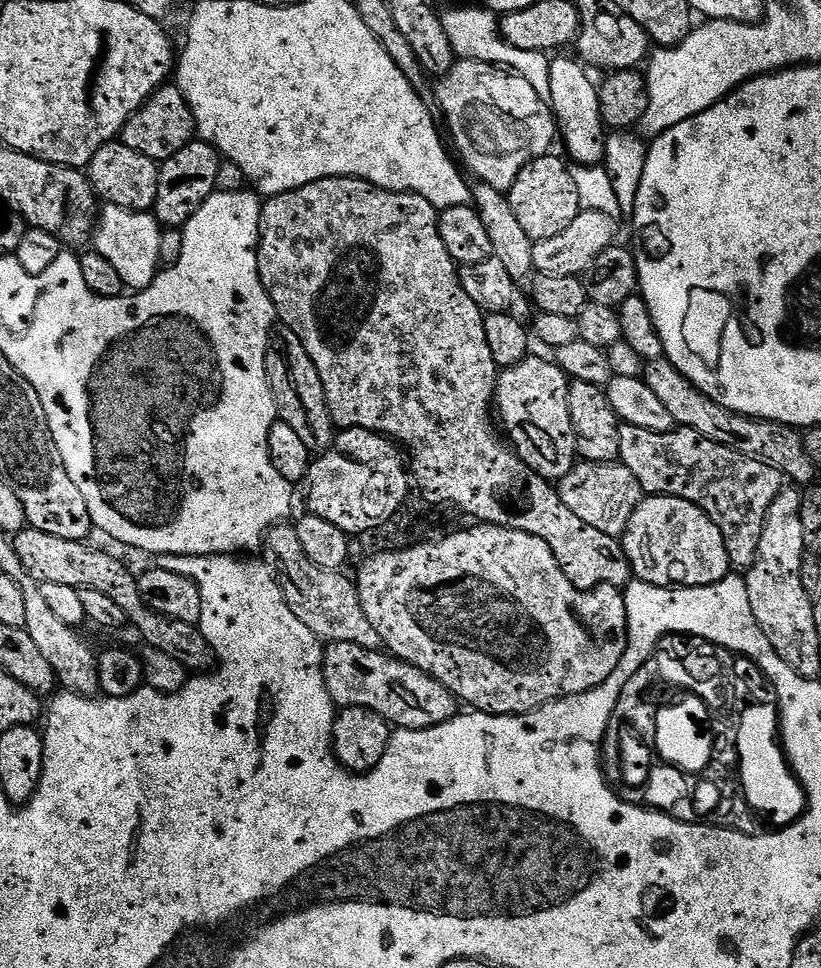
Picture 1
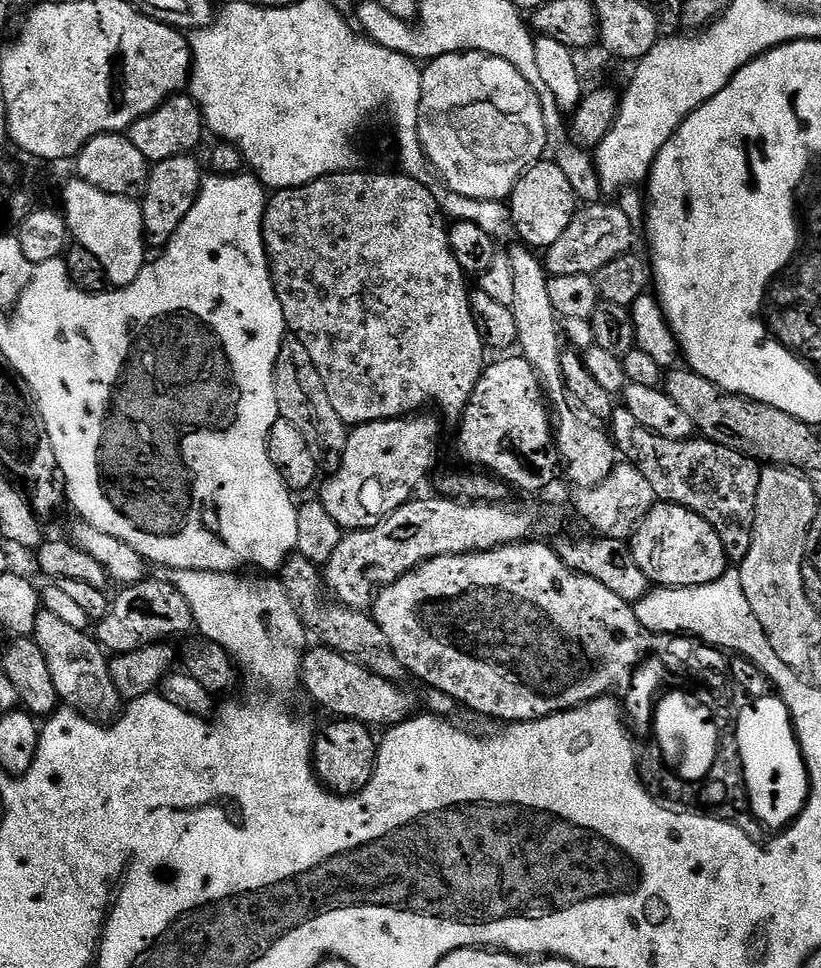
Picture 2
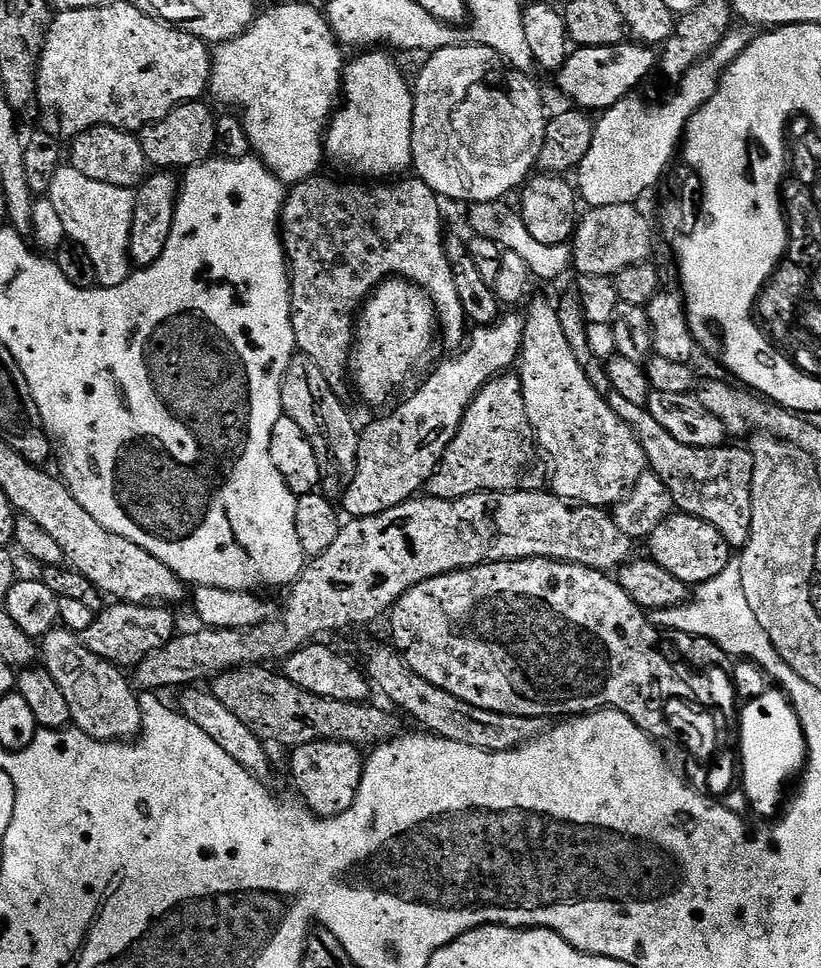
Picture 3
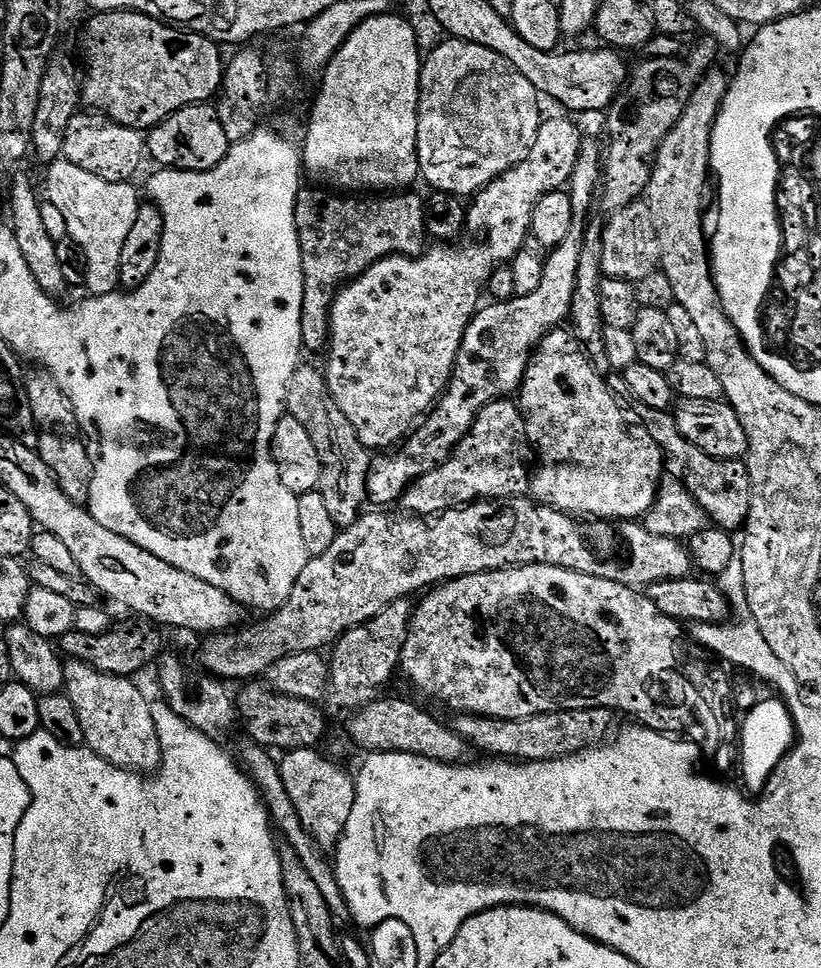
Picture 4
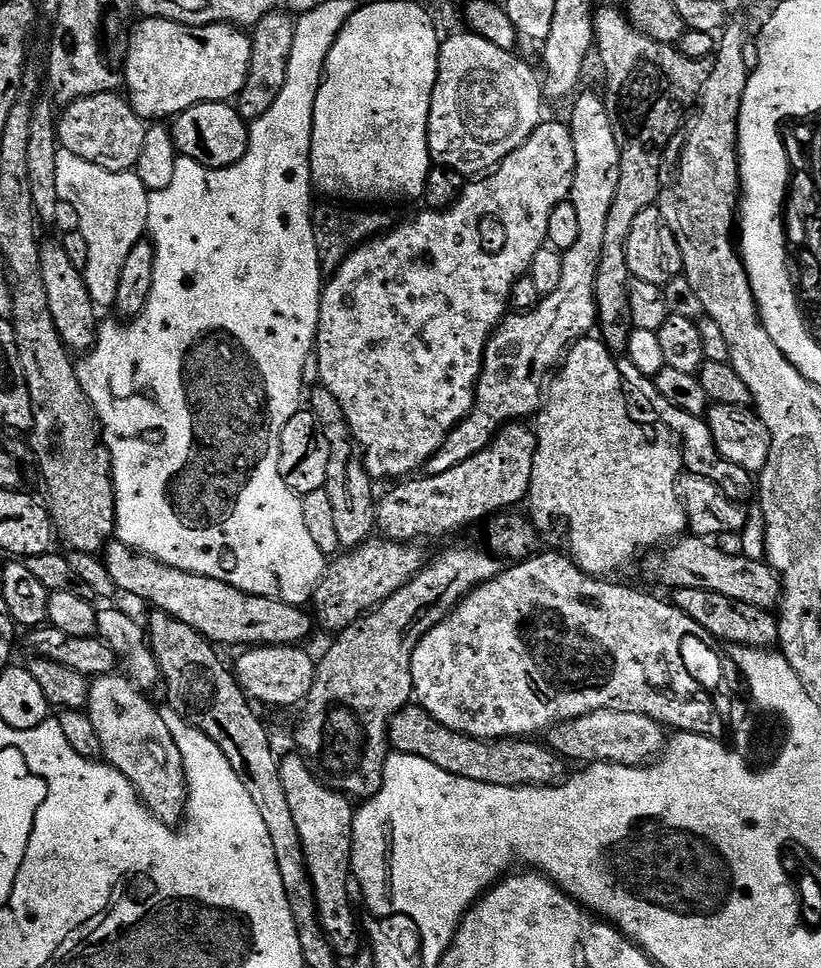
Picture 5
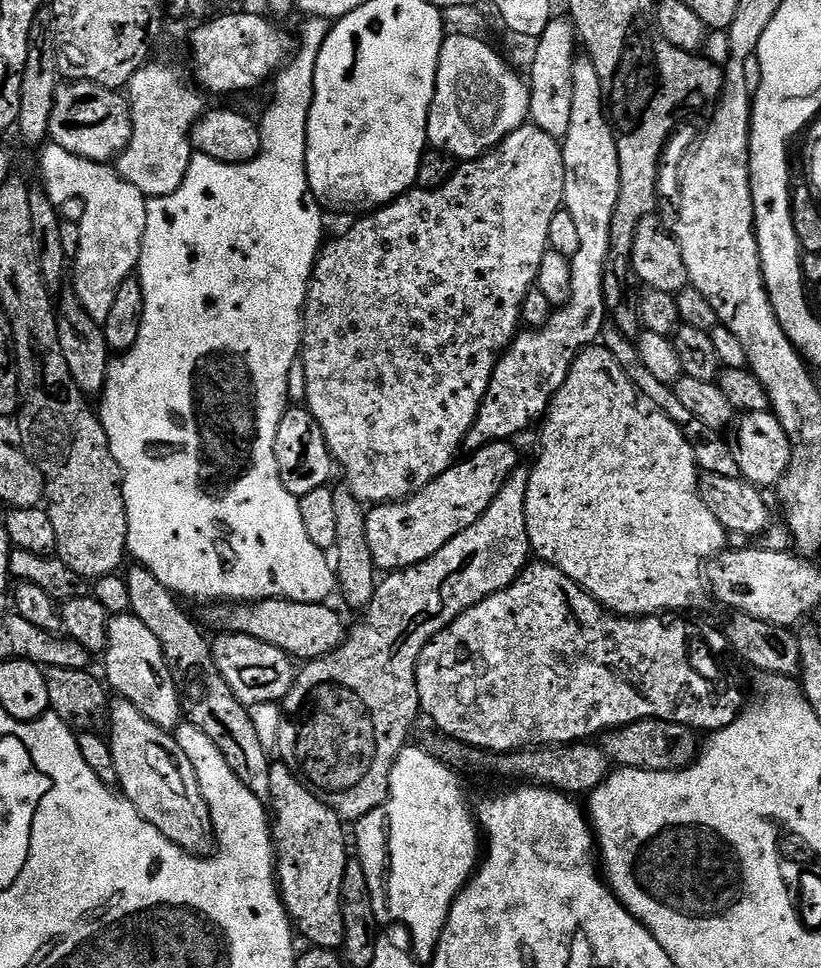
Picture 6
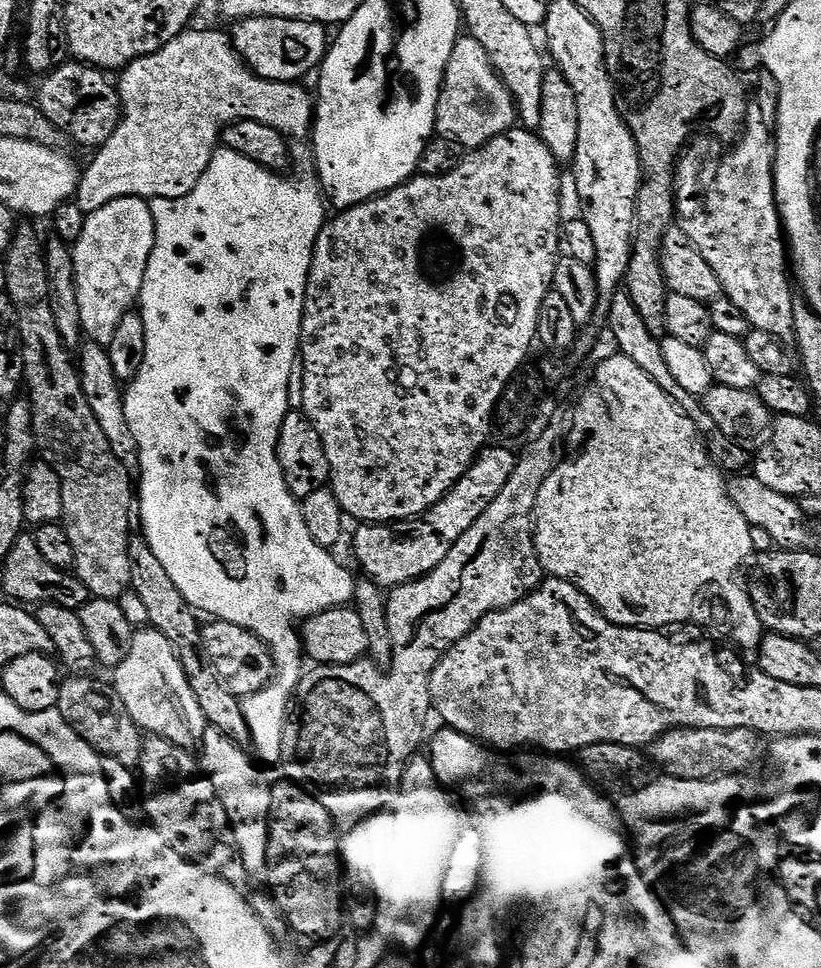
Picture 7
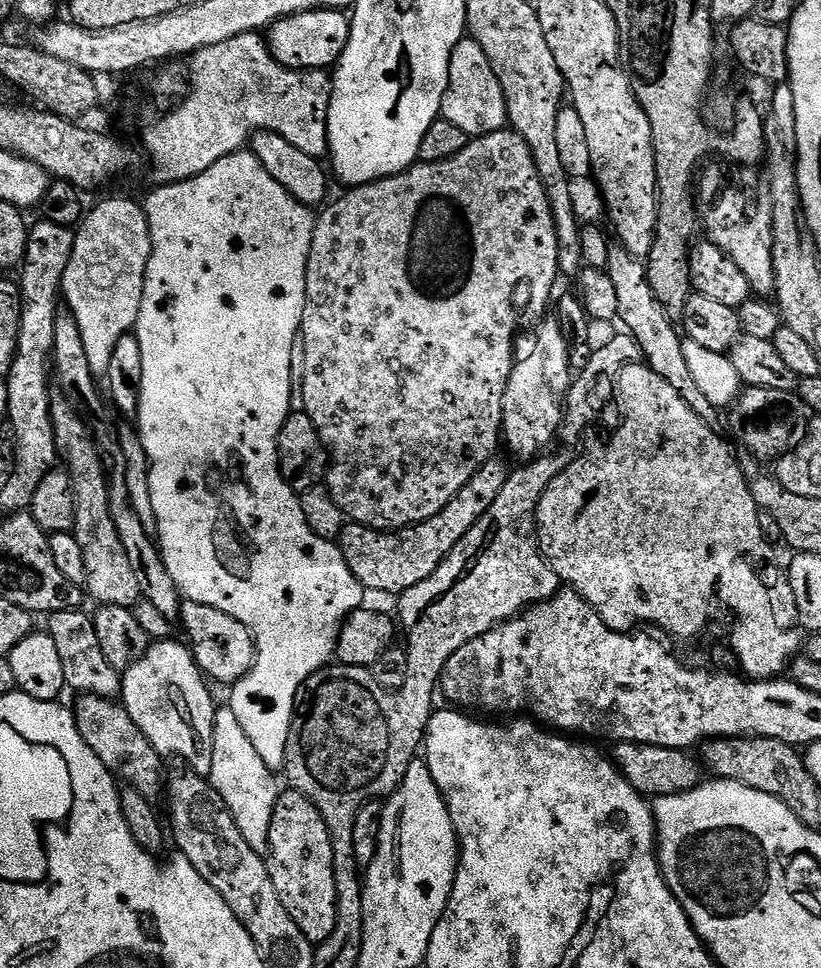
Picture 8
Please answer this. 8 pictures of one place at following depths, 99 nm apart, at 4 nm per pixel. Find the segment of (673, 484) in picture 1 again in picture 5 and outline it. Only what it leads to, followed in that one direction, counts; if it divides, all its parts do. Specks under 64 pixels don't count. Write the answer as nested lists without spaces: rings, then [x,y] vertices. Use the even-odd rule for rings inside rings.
[[[649,394],[645,398],[644,404],[673,432],[675,443],[680,450],[680,459],[683,467],[687,469],[691,475],[701,476],[716,484],[718,490],[727,500],[743,501],[743,496],[748,491],[753,491],[754,476],[753,473],[742,470],[742,466],[732,464],[728,460],[720,457],[720,452],[714,446],[712,435],[709,432],[709,426],[704,416],[695,416],[694,414],[686,414],[686,410],[678,410],[678,406],[670,406],[670,402],[666,402],[664,398],[655,394]]]

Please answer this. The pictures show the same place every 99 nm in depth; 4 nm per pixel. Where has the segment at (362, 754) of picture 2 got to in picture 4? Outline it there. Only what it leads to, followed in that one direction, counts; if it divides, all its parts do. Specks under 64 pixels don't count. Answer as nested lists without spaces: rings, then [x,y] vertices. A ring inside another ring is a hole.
[[[294,748],[285,751],[278,760],[282,785],[297,810],[302,826],[325,850],[332,850],[350,822],[350,810],[354,810],[356,781],[340,764],[323,756],[316,748]]]

